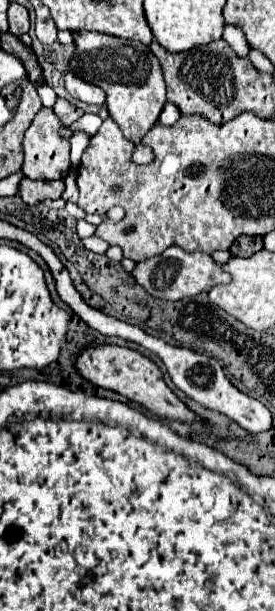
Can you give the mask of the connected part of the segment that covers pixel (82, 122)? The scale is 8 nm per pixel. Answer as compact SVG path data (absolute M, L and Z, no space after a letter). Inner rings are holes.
M85 113L77 123L71 125L71 129L81 129L81 131L85 131L85 133L89 133L89 135L95 135L95 133L101 129L101 125L103 125L103 119L101 119L99 115Z

